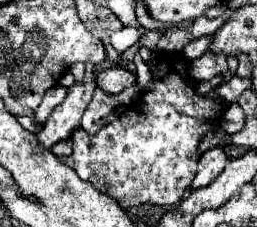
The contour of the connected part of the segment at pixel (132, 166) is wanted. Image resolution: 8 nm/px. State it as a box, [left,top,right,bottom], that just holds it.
[73,53,231,209]

